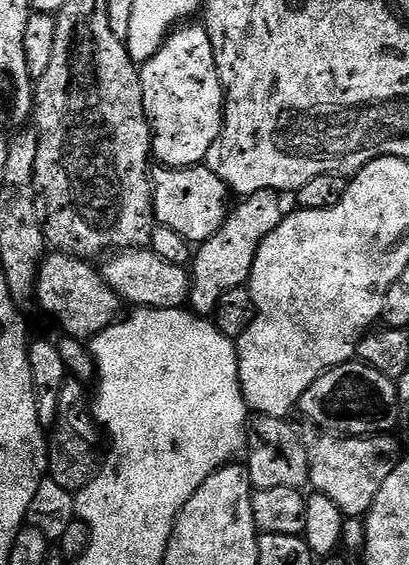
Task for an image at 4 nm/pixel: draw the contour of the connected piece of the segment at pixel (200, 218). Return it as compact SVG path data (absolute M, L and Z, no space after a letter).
M157 168L151 174L151 214L158 227L175 232L190 244L206 242L227 217L227 187L207 168Z

